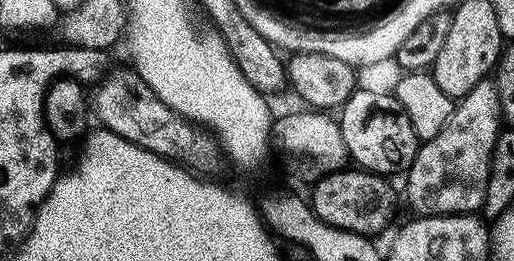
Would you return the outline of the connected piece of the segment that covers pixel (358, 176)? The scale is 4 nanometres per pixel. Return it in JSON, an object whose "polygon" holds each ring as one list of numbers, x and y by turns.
{"polygon":[[346,167,312,182,313,213,323,223,343,231,374,235,393,217,393,189,379,173,370,173,360,167]]}

